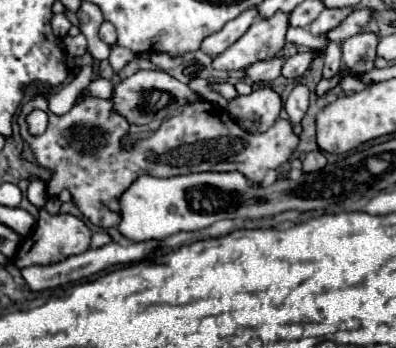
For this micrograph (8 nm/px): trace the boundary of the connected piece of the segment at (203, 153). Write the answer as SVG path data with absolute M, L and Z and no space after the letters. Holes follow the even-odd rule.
M37 95L23 103L19 129L21 137L31 145L39 165L53 171L53 179L47 183L47 193L53 197L67 187L81 213L93 225L103 229L121 223L119 211L113 211L109 205L119 201L119 197L141 175L175 177L201 171L239 171L251 183L261 183L269 169L277 169L291 157L299 141L285 119L277 119L265 133L251 135L243 131L225 109L209 101L189 103L179 115L165 119L153 137L137 141L131 149L121 149L119 139L129 127L123 117L111 113L109 99L85 99L79 105L73 105L69 113L55 117L47 107L45 95ZM35 109L47 111L49 115L47 131L37 137L27 129L27 115Z

